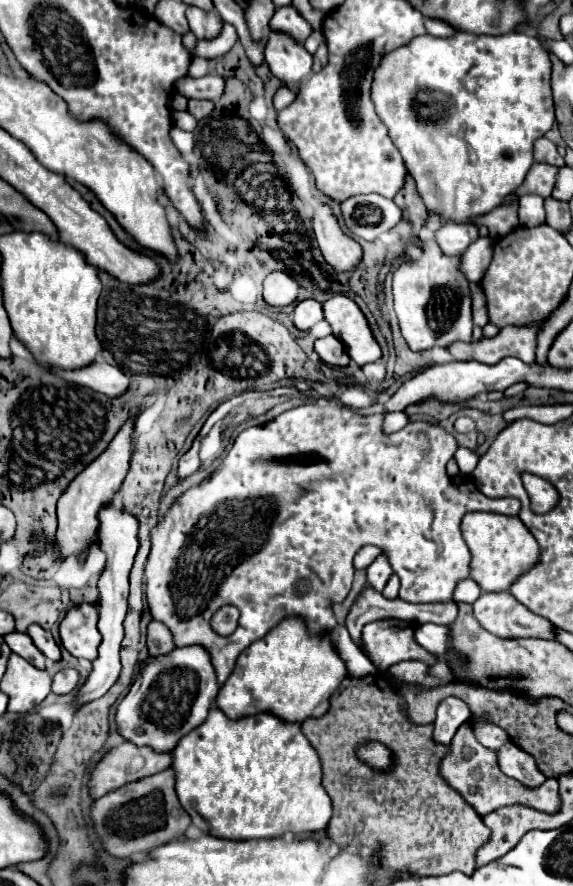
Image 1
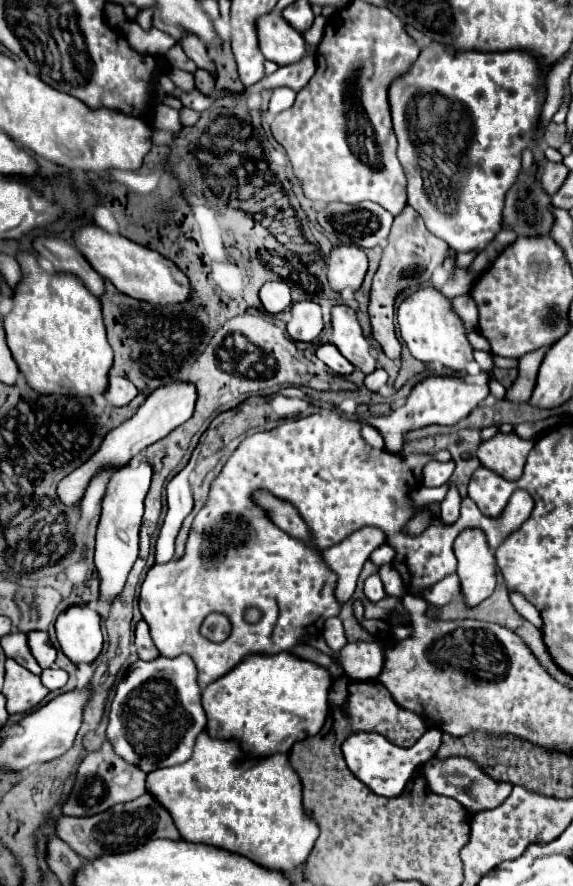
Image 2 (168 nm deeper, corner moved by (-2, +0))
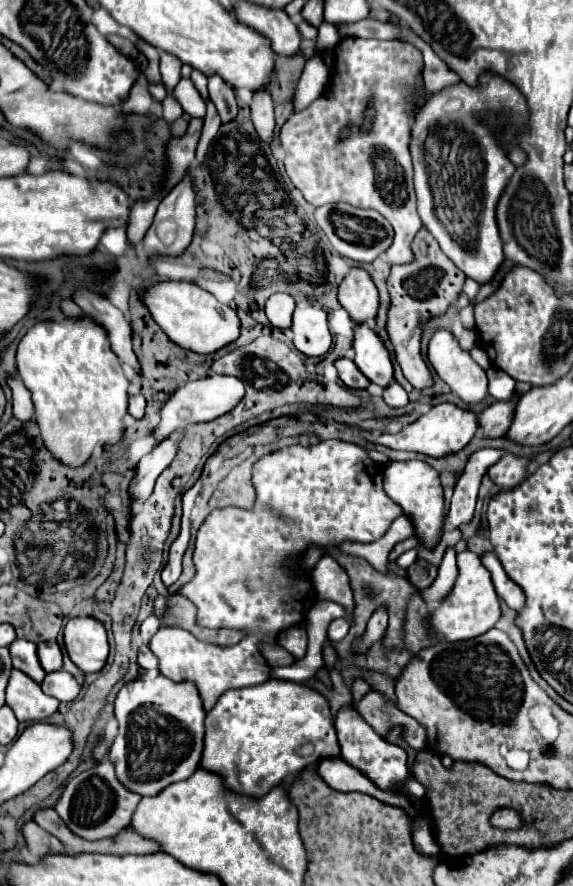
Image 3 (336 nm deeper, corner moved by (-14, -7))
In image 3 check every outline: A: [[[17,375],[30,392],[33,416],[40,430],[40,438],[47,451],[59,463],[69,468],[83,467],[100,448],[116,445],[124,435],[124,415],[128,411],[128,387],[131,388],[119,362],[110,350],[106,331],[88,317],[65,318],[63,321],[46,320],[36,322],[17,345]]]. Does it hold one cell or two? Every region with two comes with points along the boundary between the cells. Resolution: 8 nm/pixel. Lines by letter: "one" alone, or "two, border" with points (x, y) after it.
A: one

